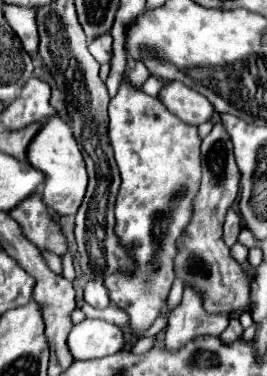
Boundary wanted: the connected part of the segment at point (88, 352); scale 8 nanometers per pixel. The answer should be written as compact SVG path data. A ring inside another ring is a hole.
M86 318L76 324L68 336L68 348L74 360L92 360L116 354L124 346L122 328L98 318Z

